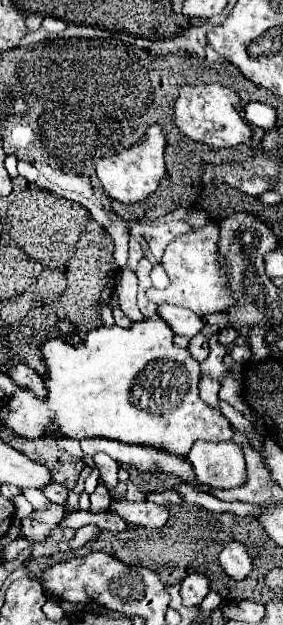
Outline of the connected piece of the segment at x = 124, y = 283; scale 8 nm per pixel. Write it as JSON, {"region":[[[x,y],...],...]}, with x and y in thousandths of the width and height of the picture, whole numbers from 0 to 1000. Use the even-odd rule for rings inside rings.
{"region":[[[431,429],[410,448],[410,470],[424,477],[424,496],[466,512],[502,515],[509,502],[481,490],[481,464],[488,464],[488,442],[466,429]]]}

